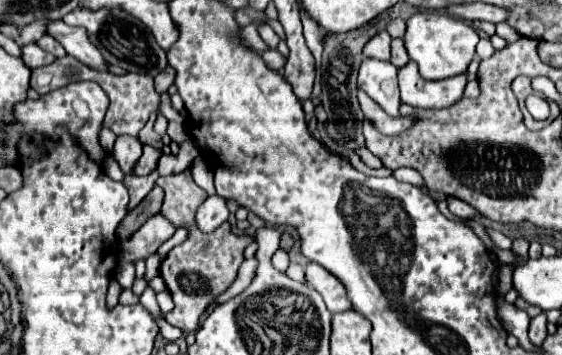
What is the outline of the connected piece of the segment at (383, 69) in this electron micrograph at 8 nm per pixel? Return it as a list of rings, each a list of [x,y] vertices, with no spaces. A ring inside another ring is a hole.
[[[364,58],[364,62],[360,64],[358,86],[360,86],[372,100],[376,100],[388,116],[398,118],[400,92],[398,92],[396,66],[394,66],[392,62],[374,60],[374,58]]]

